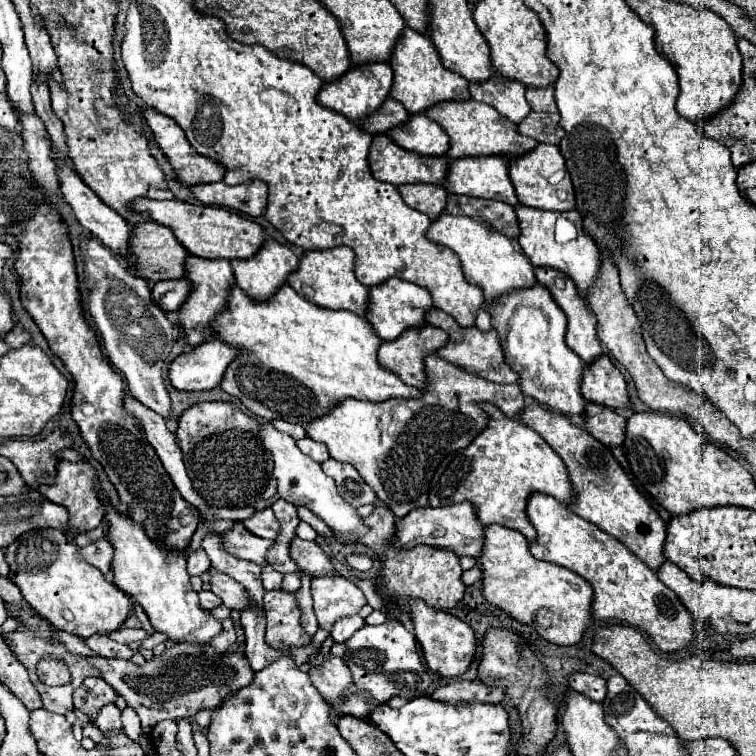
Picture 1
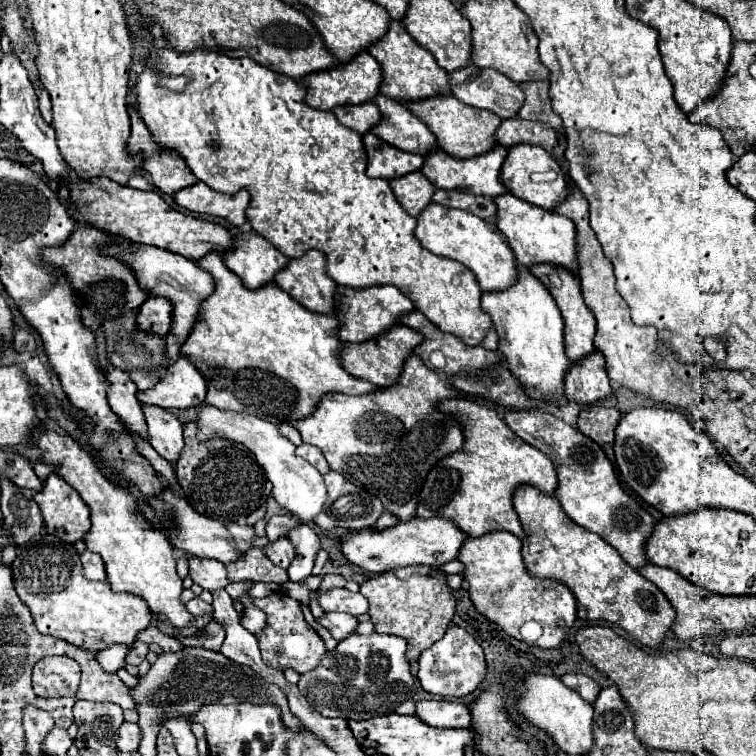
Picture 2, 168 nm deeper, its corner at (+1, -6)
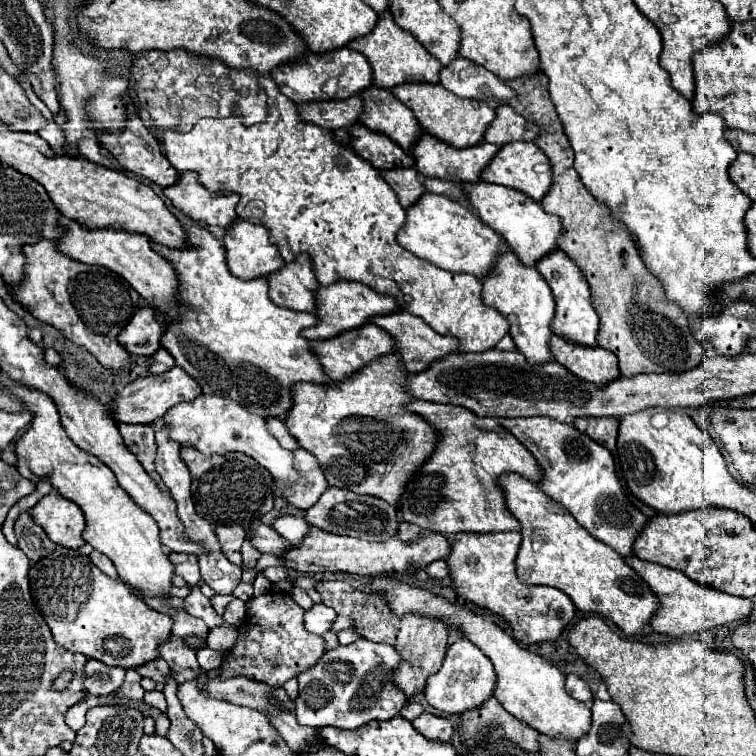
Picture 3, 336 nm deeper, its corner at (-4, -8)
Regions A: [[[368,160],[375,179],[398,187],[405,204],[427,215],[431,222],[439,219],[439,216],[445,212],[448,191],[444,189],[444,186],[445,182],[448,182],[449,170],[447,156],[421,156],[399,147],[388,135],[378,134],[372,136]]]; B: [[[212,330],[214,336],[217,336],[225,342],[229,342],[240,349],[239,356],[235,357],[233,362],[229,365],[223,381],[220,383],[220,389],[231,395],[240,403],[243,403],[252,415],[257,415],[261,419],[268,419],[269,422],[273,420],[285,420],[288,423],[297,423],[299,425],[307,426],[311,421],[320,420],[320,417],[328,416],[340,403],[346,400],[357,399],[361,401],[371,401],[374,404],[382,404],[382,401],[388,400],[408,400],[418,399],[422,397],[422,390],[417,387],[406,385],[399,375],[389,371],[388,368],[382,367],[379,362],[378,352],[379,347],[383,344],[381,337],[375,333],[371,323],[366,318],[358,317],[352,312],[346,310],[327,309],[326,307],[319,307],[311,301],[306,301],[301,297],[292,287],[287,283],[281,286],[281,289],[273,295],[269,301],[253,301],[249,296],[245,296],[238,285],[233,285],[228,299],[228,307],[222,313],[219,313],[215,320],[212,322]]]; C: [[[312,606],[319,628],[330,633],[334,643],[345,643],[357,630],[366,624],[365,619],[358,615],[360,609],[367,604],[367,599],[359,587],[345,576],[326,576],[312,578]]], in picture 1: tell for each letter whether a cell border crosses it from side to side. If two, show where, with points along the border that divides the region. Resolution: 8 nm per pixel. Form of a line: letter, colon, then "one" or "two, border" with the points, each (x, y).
A: two, border (443, 186), (428, 183), (407, 183), (401, 184), (398, 187)
B: one
C: two, border (357, 614), (343, 616), (332, 626), (331, 632)

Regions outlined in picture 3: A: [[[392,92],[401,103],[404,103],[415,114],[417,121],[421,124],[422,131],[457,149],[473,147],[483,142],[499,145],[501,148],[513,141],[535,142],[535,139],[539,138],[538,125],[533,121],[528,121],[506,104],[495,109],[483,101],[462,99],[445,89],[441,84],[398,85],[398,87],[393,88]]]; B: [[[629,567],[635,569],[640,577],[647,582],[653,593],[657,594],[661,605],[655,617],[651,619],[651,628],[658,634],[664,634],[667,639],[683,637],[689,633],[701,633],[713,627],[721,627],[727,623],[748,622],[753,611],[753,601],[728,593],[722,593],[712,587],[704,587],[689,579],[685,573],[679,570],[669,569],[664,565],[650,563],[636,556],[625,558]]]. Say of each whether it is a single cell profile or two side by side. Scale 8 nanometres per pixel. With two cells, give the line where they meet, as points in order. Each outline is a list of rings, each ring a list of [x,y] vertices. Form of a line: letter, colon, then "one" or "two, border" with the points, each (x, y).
A: two, border (496, 109), (494, 119), (484, 130), (484, 141)
B: one

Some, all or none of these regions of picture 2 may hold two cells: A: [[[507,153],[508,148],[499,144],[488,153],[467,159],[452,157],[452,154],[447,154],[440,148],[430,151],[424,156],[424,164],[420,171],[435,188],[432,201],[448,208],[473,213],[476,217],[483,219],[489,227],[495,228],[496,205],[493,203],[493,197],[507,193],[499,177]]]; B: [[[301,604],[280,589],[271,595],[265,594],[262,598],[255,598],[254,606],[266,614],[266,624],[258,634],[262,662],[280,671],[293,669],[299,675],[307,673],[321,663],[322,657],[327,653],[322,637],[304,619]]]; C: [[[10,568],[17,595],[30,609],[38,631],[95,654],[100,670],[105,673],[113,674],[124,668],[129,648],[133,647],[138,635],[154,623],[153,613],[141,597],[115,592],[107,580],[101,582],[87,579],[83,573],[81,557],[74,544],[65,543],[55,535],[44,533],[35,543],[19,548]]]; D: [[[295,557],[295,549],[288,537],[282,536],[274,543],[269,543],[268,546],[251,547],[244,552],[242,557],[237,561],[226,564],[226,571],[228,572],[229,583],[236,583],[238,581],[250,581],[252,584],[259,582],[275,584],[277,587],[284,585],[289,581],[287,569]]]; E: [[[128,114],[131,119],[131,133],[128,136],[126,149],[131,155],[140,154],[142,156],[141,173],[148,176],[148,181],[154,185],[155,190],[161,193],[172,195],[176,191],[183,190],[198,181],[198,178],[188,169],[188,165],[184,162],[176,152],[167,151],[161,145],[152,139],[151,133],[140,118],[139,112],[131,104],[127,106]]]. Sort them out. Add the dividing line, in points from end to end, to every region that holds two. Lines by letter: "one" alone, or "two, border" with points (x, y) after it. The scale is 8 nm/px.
A: two, border (435, 188), (459, 189), (492, 198)
B: one
C: two, border (128, 648), (125, 645), (117, 644), (94, 653)
D: two, border (263, 548), (262, 552), (272, 562), (286, 570)
E: one

